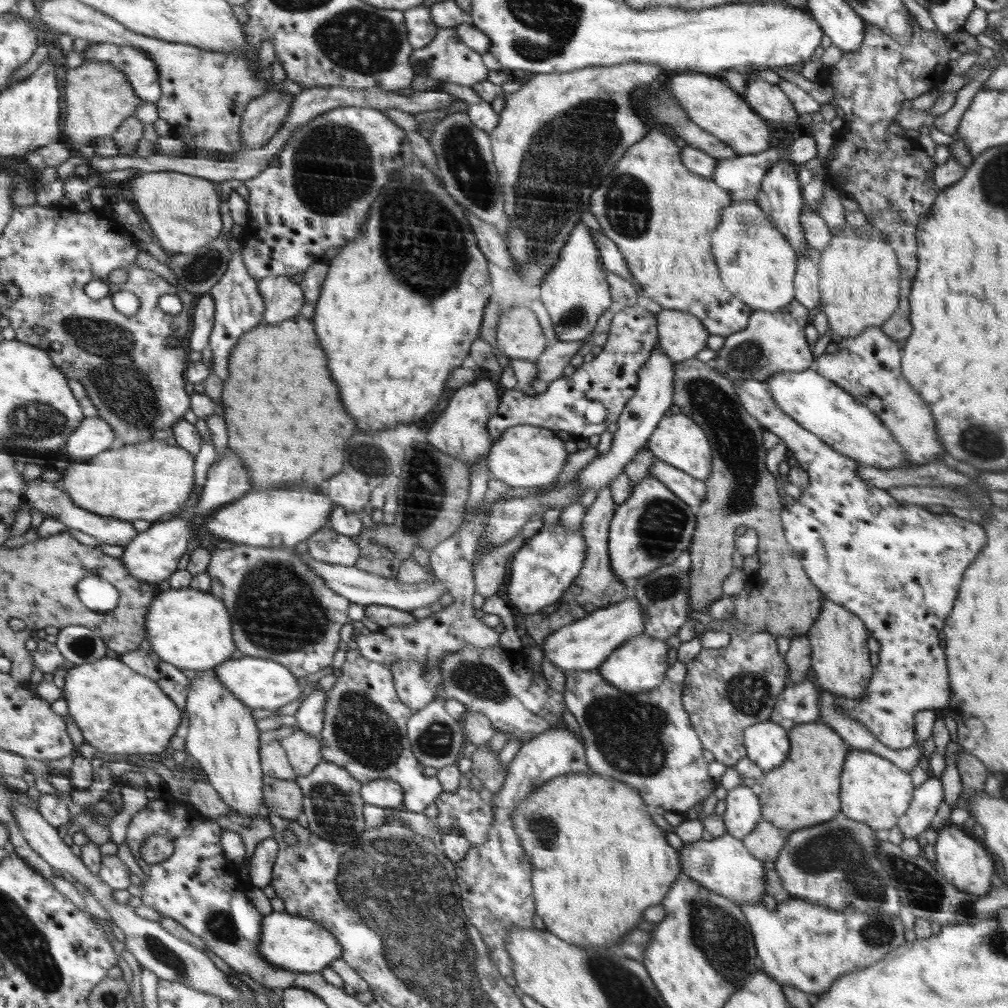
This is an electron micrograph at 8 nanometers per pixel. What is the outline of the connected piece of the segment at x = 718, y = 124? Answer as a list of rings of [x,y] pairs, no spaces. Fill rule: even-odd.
[[[682,71],[670,80],[669,90],[694,124],[713,134],[738,155],[770,150],[770,130],[760,114],[754,114],[736,91],[718,76],[698,71]]]

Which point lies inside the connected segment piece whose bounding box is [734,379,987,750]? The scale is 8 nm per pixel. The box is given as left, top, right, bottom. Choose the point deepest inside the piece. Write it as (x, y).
(897, 566)

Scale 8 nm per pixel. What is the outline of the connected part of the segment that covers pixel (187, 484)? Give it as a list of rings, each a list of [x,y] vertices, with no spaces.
[[[154,438],[142,444],[112,448],[93,459],[77,460],[74,466],[66,470],[63,482],[58,485],[70,494],[78,506],[96,514],[130,522],[140,519],[159,522],[162,516],[174,514],[190,502],[196,486],[196,457],[178,444],[171,446],[164,440]]]

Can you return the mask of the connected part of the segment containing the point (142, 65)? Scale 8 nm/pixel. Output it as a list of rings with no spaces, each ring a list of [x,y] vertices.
[[[96,43],[87,47],[84,54],[84,62],[111,62],[121,68],[143,101],[157,103],[163,97],[158,65],[141,48],[125,44]]]

